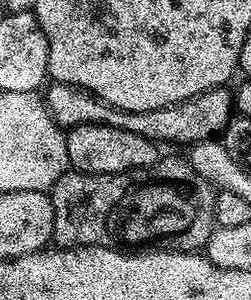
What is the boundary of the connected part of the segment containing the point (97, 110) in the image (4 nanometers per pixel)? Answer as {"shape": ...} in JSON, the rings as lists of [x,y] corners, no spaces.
{"shape":[[[50,84],[44,90],[43,96],[49,114],[55,119],[55,123],[66,131],[74,129],[77,125],[106,125],[131,131],[131,135],[143,135],[149,141],[170,141],[173,145],[185,145],[184,147],[192,147],[199,141],[207,141],[224,134],[225,128],[235,116],[234,94],[225,87],[209,89],[206,93],[200,93],[187,101],[180,101],[162,109],[138,113],[128,113],[111,107],[107,102],[100,101],[94,93],[78,89],[75,85]]]}

